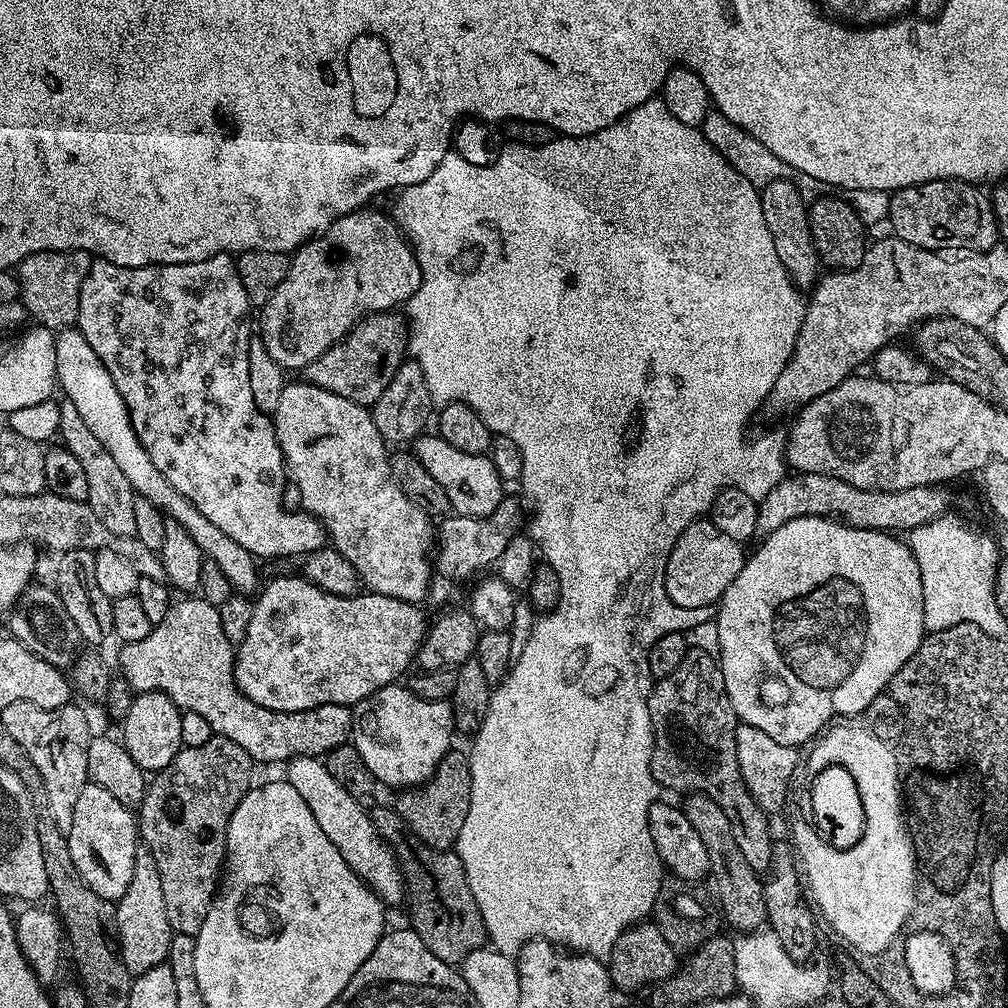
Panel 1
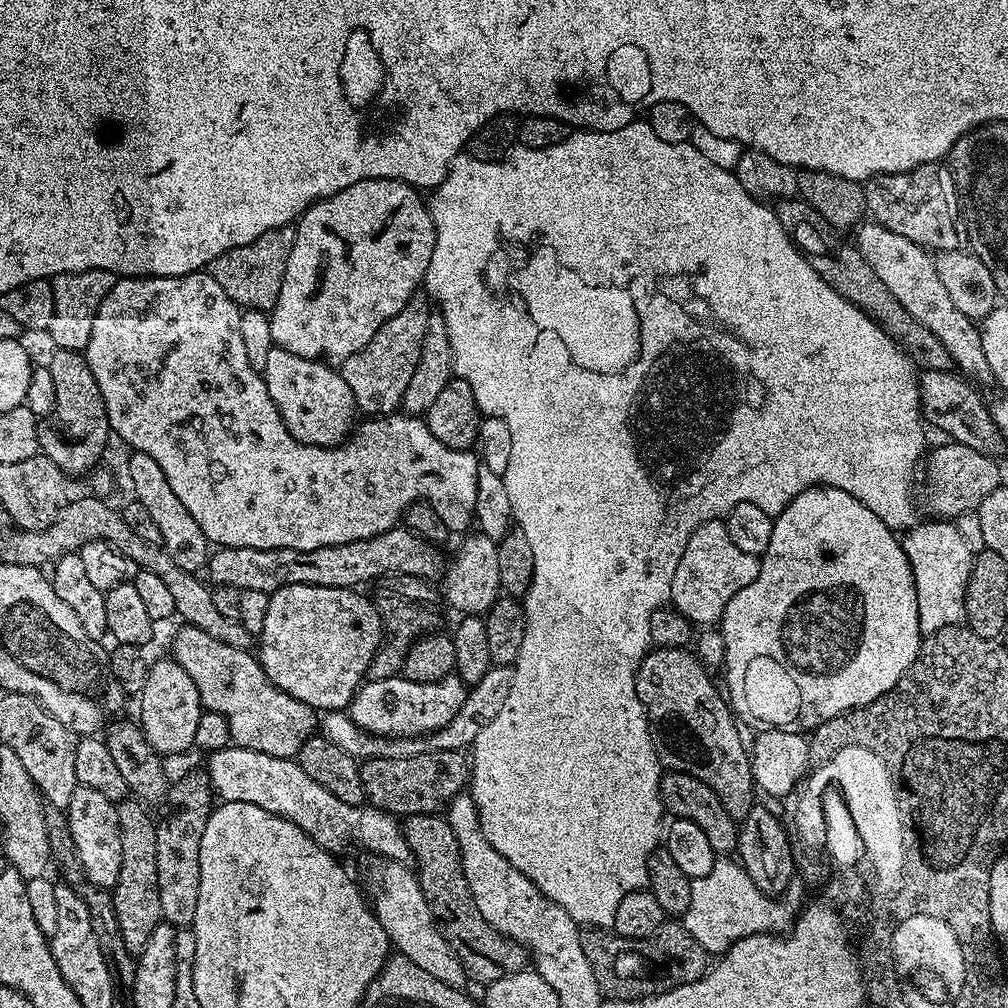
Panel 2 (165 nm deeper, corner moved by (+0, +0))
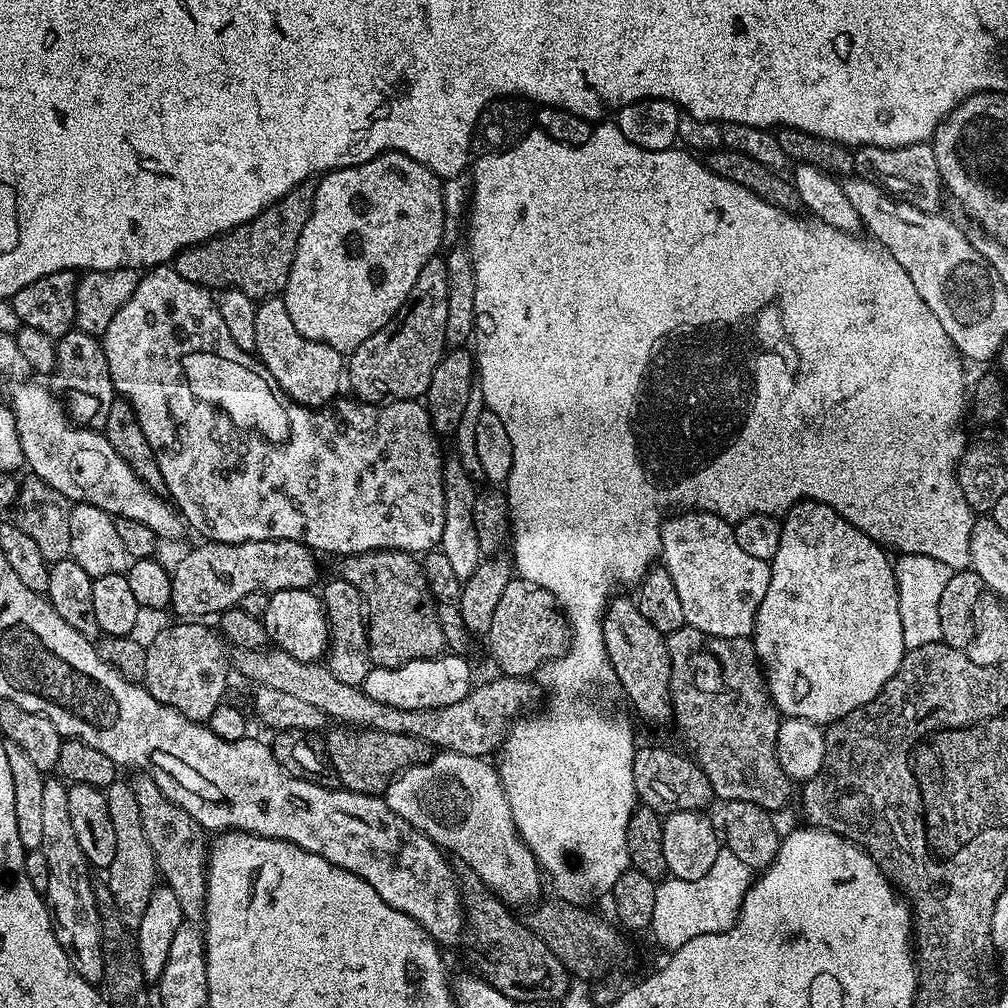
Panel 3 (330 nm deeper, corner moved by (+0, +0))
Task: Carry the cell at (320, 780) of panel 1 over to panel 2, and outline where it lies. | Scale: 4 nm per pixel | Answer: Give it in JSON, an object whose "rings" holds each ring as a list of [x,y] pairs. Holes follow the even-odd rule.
{"rings":[[[376,858],[368,868],[368,892],[372,913],[378,918],[382,930],[386,930],[388,943],[399,955],[410,958],[414,966],[426,970],[438,982],[446,982],[446,986],[463,989],[466,984],[464,967],[458,962],[454,950],[446,942],[440,925],[436,923],[434,914],[426,902],[426,894],[422,894],[422,886],[415,871],[408,872],[398,860]]]}

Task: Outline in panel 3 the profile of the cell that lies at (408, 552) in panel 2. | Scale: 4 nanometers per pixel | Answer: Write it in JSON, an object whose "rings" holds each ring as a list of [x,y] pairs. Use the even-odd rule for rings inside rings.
{"rings":[[[263,540],[262,542],[242,542],[241,544],[213,544],[200,542],[197,548],[192,548],[180,561],[172,573],[172,602],[171,607],[176,608],[177,617],[180,618],[208,618],[213,614],[219,614],[228,608],[239,605],[246,594],[255,592],[273,593],[278,590],[290,590],[291,588],[313,587],[312,583],[320,576],[320,568],[316,565],[317,553],[307,548],[305,544],[290,542],[289,540]]]}

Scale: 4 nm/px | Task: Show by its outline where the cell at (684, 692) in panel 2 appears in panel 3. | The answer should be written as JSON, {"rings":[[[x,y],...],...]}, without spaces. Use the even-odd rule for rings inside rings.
{"rings":[[[613,595],[608,601],[608,607],[604,610],[604,645],[608,660],[612,663],[612,674],[615,683],[620,683],[622,691],[628,695],[628,700],[633,708],[644,720],[652,724],[660,724],[663,720],[671,721],[672,715],[672,691],[670,690],[670,654],[665,633],[654,630],[646,618],[642,618],[642,610],[638,610],[635,599],[631,595]]]}

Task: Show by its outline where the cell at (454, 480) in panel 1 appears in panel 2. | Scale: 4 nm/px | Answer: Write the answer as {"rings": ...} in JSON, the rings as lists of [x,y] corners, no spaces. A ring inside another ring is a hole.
{"rings":[[[207,271],[191,272],[185,276],[130,276],[127,278],[117,279],[116,285],[110,290],[110,294],[106,294],[106,298],[102,298],[102,306],[98,306],[98,314],[94,314],[94,327],[90,330],[90,342],[82,350],[86,362],[90,366],[90,374],[94,374],[94,382],[98,382],[98,390],[102,390],[102,402],[106,402],[106,418],[108,419],[109,429],[120,440],[125,440],[131,451],[141,452],[142,454],[150,454],[150,458],[154,458],[154,462],[158,462],[158,466],[162,466],[162,474],[166,474],[166,482],[170,482],[170,487],[174,490],[174,494],[178,494],[178,499],[182,501],[182,506],[186,506],[186,510],[190,510],[194,522],[198,522],[198,526],[202,526],[202,534],[206,534],[206,538],[213,545],[223,546],[226,548],[257,548],[258,550],[266,550],[267,548],[293,548],[294,550],[318,550],[322,546],[338,546],[346,542],[354,542],[355,540],[369,540],[378,534],[382,534],[397,527],[403,521],[405,512],[412,504],[421,502],[428,504],[436,511],[438,518],[449,530],[449,533],[464,534],[473,527],[476,518],[476,503],[478,502],[478,470],[482,466],[478,459],[477,453],[472,450],[463,448],[451,448],[442,442],[438,442],[438,438],[434,438],[434,434],[430,434],[427,423],[421,417],[409,416],[407,414],[389,414],[387,416],[378,416],[375,418],[365,419],[363,422],[355,425],[354,431],[349,435],[348,439],[343,444],[334,448],[319,448],[313,444],[299,444],[298,441],[290,434],[290,430],[286,430],[286,426],[282,422],[282,418],[278,414],[278,406],[274,406],[274,402],[270,398],[270,390],[266,386],[263,375],[254,366],[250,366],[250,358],[246,358],[246,342],[242,342],[242,322],[240,321],[241,307],[236,304],[230,294],[226,294],[226,290],[222,290],[222,286],[218,286],[218,282],[214,282],[214,278]]]}

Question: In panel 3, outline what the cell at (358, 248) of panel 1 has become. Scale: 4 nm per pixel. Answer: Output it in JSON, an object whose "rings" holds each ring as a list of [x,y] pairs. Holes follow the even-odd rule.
{"rings":[[[384,152],[381,156],[370,158],[370,162],[362,162],[358,166],[339,168],[333,172],[323,173],[316,184],[312,213],[306,226],[302,226],[302,234],[298,238],[298,250],[294,254],[294,262],[290,266],[290,278],[282,293],[286,314],[290,314],[290,322],[294,322],[294,327],[298,329],[298,334],[302,334],[302,338],[322,342],[326,346],[338,350],[341,354],[350,354],[354,350],[358,350],[358,346],[362,346],[362,342],[366,342],[366,338],[370,338],[370,334],[382,330],[382,326],[386,326],[386,322],[390,322],[390,318],[394,318],[394,314],[398,314],[402,302],[406,302],[410,290],[414,290],[414,282],[418,282],[418,273],[422,270],[422,266],[426,266],[426,262],[430,262],[430,258],[441,251],[440,248],[443,244],[442,180],[426,166],[422,166],[422,162],[414,162],[414,158],[401,152]]]}

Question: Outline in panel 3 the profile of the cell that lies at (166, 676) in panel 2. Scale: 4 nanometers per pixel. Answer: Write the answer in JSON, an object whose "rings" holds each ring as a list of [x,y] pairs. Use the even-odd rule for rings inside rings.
{"rings":[[[176,622],[169,628],[164,628],[152,641],[146,644],[146,674],[142,681],[143,687],[158,702],[178,710],[186,718],[197,722],[206,722],[220,704],[225,703],[224,691],[228,688],[228,672],[230,673],[230,656],[226,649],[225,641],[219,631],[207,628],[204,622]]]}

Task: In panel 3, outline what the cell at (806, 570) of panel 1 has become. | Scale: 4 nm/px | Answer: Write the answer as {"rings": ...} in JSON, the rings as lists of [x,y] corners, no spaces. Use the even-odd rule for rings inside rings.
{"rings":[[[804,500],[789,508],[783,517],[780,529],[782,530],[782,542],[778,542],[778,554],[772,559],[772,577],[770,586],[766,586],[766,598],[762,598],[762,606],[758,608],[756,615],[756,627],[750,637],[756,646],[756,657],[760,660],[760,666],[768,685],[768,693],[772,701],[776,703],[776,709],[781,717],[806,718],[810,722],[827,726],[836,720],[841,720],[846,714],[850,714],[855,708],[860,708],[866,702],[870,702],[890,682],[890,678],[898,670],[905,654],[904,639],[902,638],[902,614],[898,606],[898,586],[892,588],[892,581],[896,574],[888,576],[888,569],[893,567],[893,561],[889,553],[881,545],[862,530],[855,528],[842,514],[838,514],[828,504],[817,504],[815,500]]]}

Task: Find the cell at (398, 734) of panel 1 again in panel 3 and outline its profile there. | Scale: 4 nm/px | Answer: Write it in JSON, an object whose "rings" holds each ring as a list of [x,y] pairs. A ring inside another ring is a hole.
{"rings":[[[441,654],[434,658],[406,662],[397,668],[373,667],[362,685],[364,693],[374,702],[396,706],[398,710],[430,710],[462,702],[474,687],[472,668],[465,657]]]}

